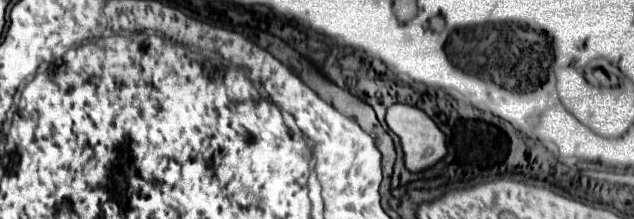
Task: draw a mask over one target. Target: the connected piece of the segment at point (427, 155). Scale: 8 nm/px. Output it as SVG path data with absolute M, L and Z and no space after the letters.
M391 105L387 109L387 117L385 117L389 129L399 135L401 139L401 147L405 153L405 165L411 173L421 173L425 169L431 169L435 163L439 163L445 155L447 155L447 145L445 145L445 133L433 123L433 119L423 113L417 107L411 105Z

